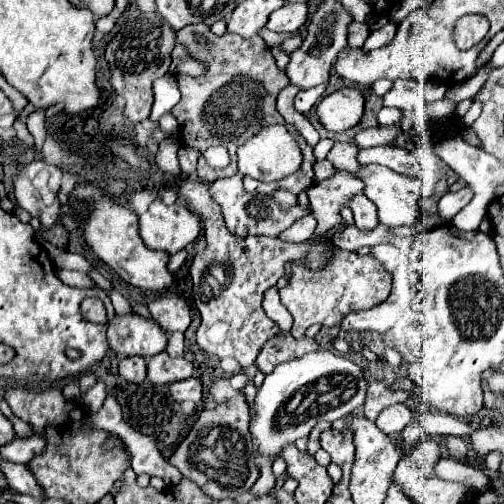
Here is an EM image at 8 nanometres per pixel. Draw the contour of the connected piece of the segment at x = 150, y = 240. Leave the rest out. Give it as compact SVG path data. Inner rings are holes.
M155 199L139 217L139 235L149 249L177 253L199 237L199 217L185 203L165 205Z

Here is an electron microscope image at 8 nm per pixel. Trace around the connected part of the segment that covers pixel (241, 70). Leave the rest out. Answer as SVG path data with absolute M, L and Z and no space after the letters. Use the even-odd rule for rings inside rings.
M204 23L191 24L181 29L177 33L177 43L183 43L189 51L197 51L197 33L203 33L203 37L207 39L207 45L203 45L203 53L199 53L201 61L207 61L209 69L205 75L201 77L185 77L181 75L177 81L179 81L179 87L181 87L181 101L173 107L173 115L177 117L179 121L179 127L181 127L181 143L183 145L189 145L189 147L197 147L199 151L205 151L209 145L223 145L227 147L229 151L229 167L227 169L211 169L209 163L205 161L205 157L199 157L199 165L197 165L197 175L199 179L203 181L209 181L213 183L215 179L221 179L221 177L231 177L237 173L237 161L235 161L235 151L237 151L237 145L241 141L247 141L247 137L251 135L245 135L245 129L253 129L253 133L257 133L257 129L261 129L263 125L271 125L271 123L281 123L285 125L285 119L277 113L275 109L275 99L279 95L279 91L283 87L287 87L289 79L285 75L285 71L281 71L277 65L275 65L275 59L269 51L269 47L263 43L263 39L259 35L251 37L251 39L243 39L243 37L237 37L237 35L231 35L231 33L225 33L223 37L217 37L210 31L210 27Z

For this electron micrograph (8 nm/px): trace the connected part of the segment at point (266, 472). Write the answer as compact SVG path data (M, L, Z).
M263 457L263 463L261 463L261 477L257 479L257 483L251 487L251 497L253 495L261 495L265 491L269 491L271 487L275 485L275 475L271 471L271 457Z

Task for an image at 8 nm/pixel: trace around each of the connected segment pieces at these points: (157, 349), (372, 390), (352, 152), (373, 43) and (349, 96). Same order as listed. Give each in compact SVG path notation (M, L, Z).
M135 313L115 315L107 329L109 349L119 357L141 355L145 359L165 351L167 333L153 321Z
M371 381L367 385L367 397L363 403L363 413L367 419L375 421L377 415L389 407L389 405L402 403L406 404L415 395L412 391L392 391L387 383L383 381Z
M337 143L331 147L329 155L327 155L327 161L333 163L333 167L337 169L345 169L345 171L359 171L361 165L357 163L355 159L357 155L357 147L355 145L349 145L349 143Z
M389 21L385 27L373 31L373 33L367 37L367 41L363 43L363 51L373 51L373 49L377 49L377 47L381 47L381 45L387 45L387 43L393 39L395 31L397 31L397 25Z
M343 87L329 93L317 105L317 117L327 131L341 133L355 127L363 115L363 95L359 89Z

